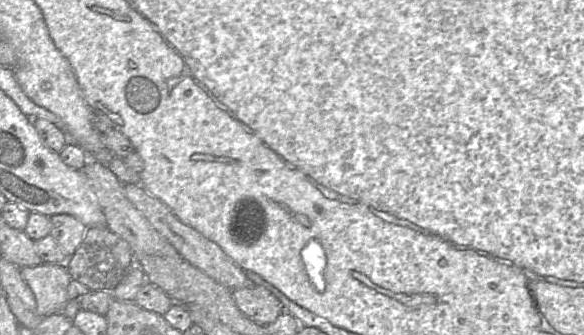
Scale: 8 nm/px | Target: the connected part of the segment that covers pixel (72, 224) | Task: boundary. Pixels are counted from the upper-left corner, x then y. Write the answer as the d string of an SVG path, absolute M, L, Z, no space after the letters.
M68 214L51 216L50 221L50 236L57 241L66 257L71 257L82 242L88 227Z

